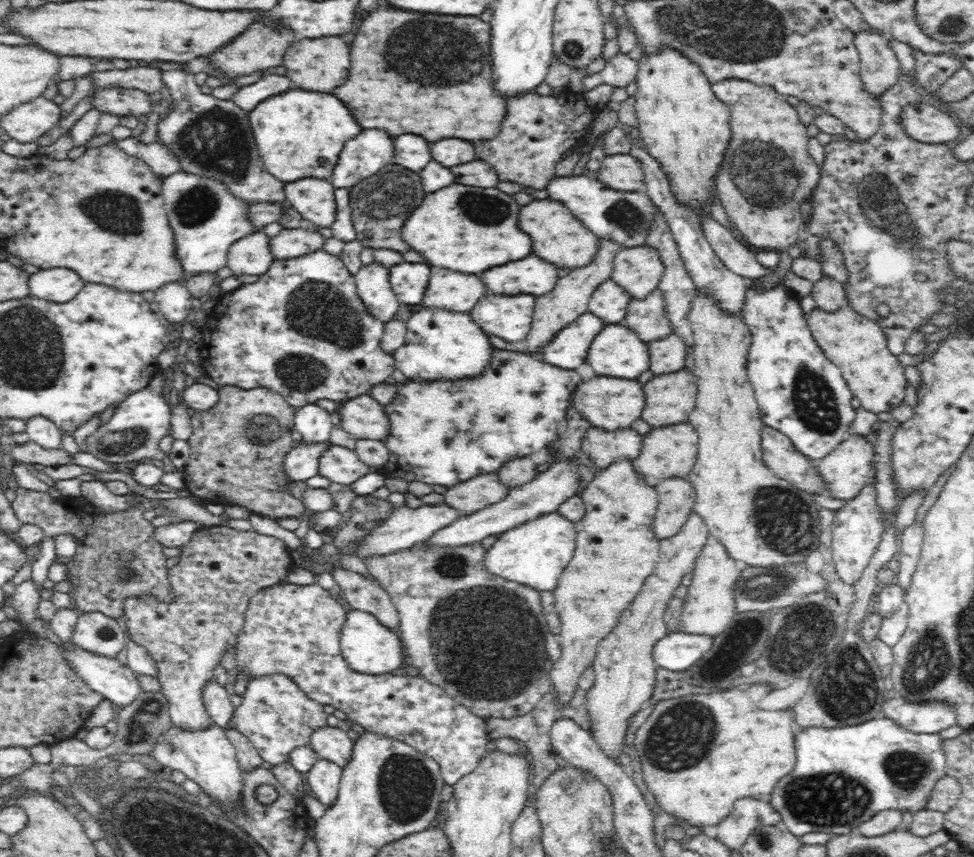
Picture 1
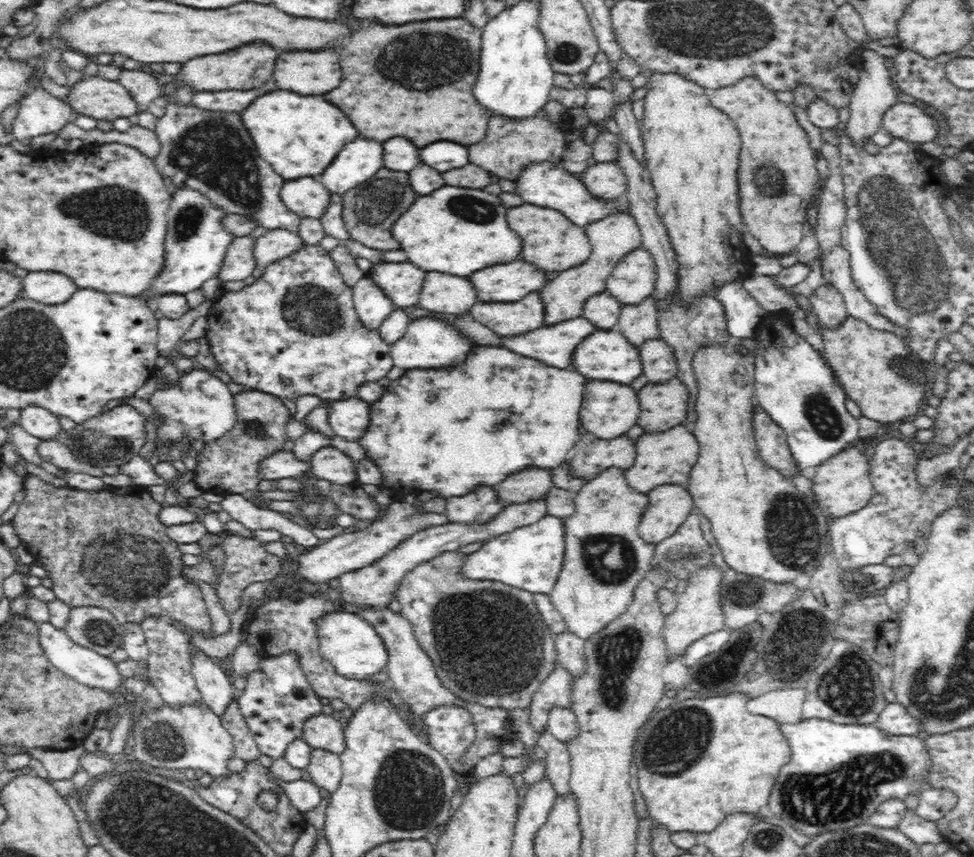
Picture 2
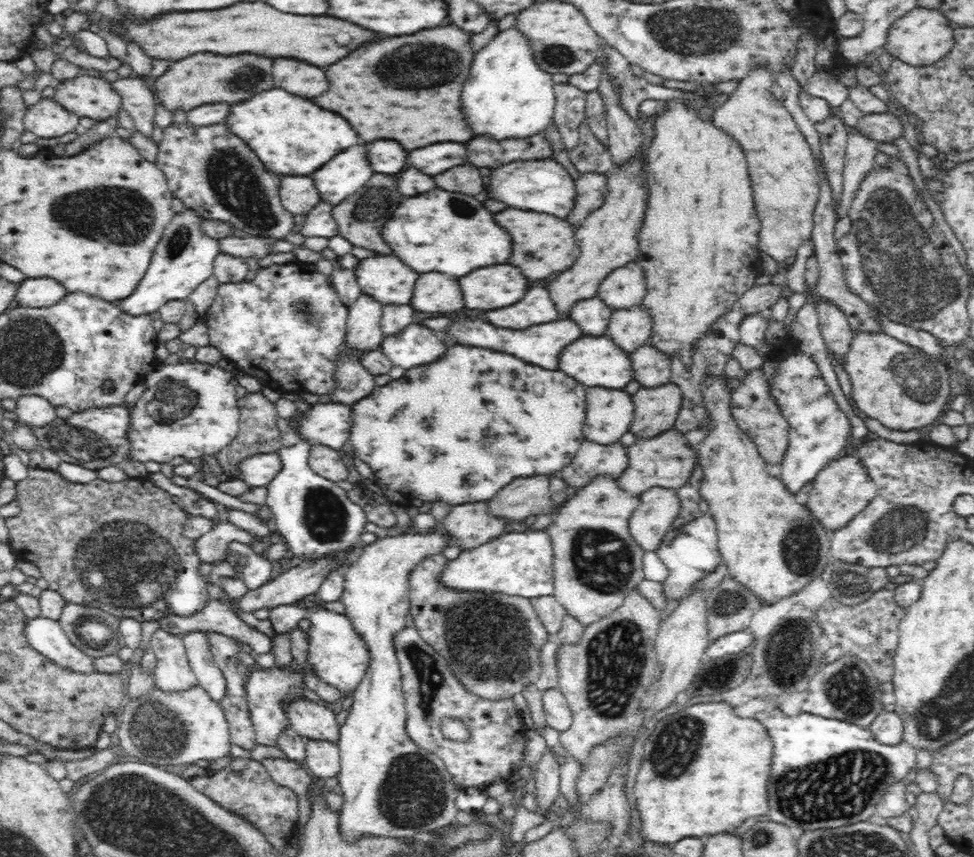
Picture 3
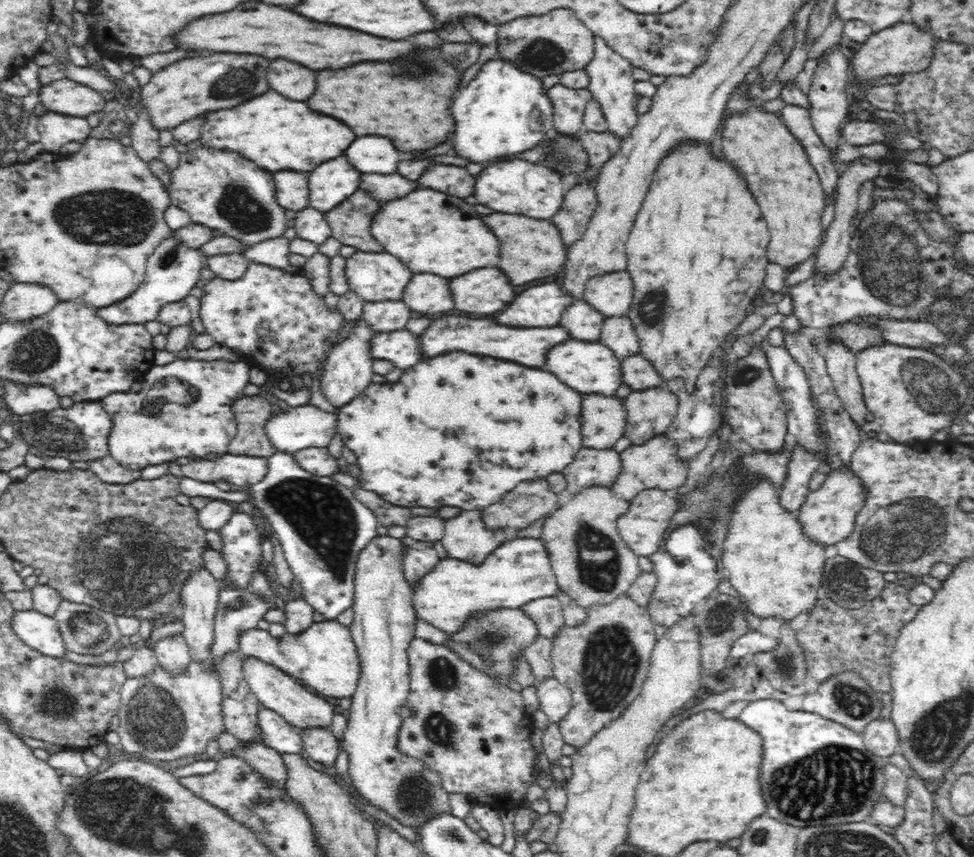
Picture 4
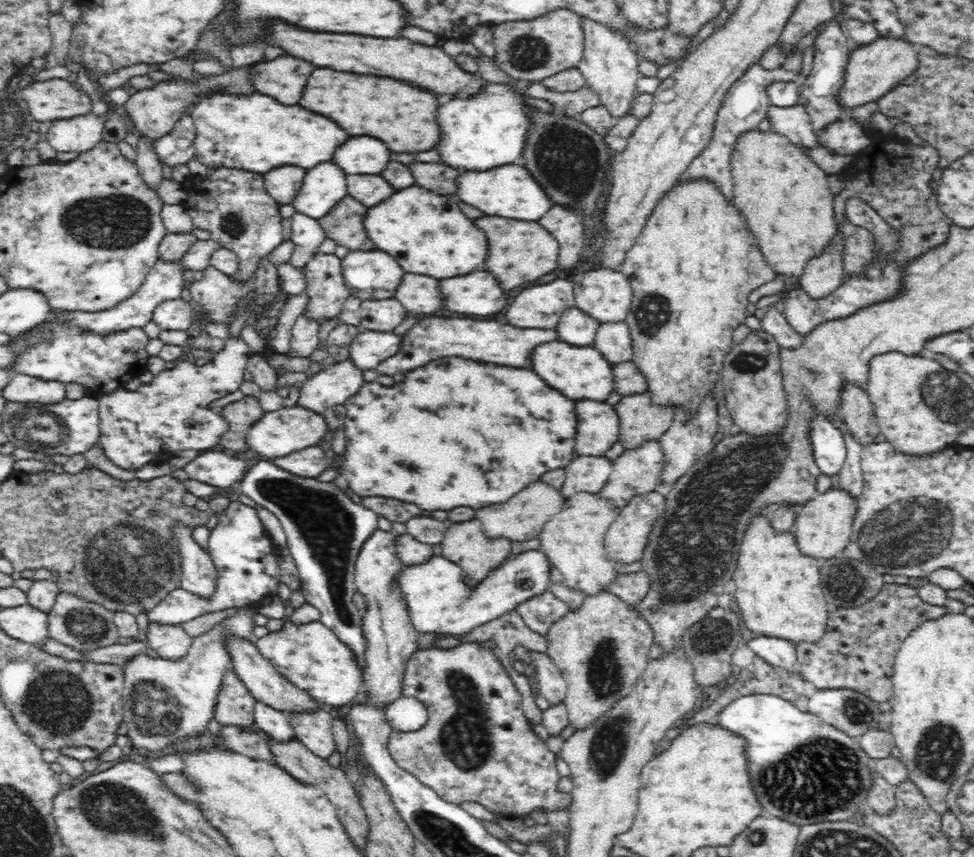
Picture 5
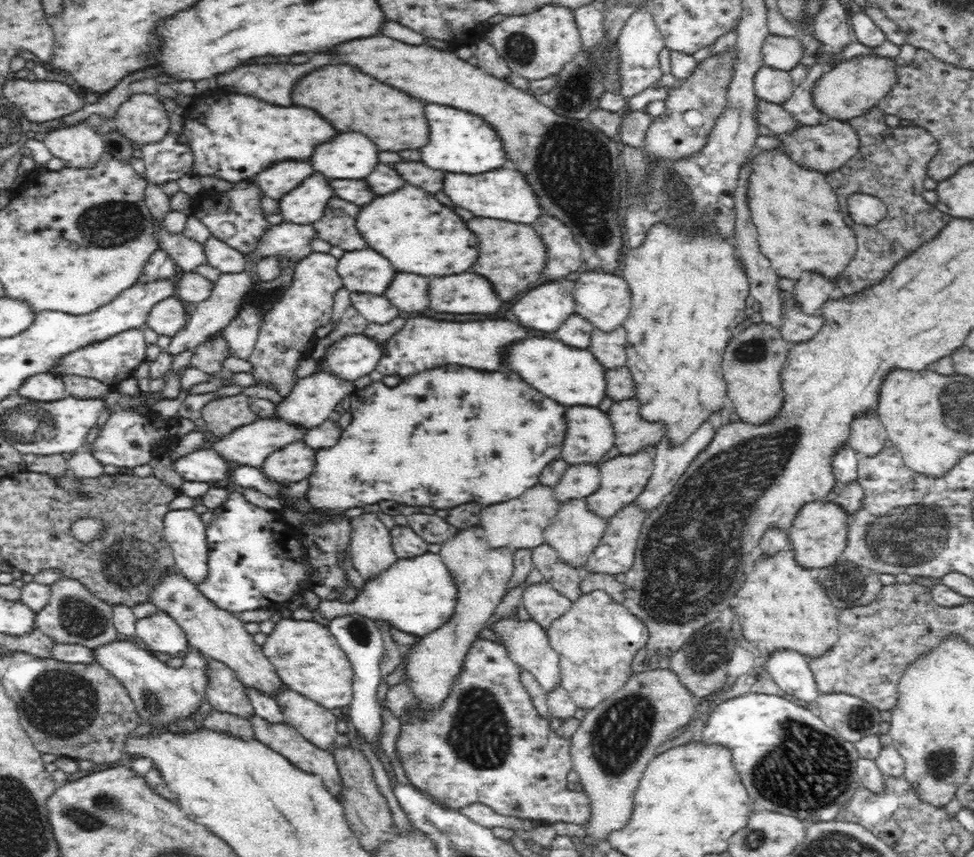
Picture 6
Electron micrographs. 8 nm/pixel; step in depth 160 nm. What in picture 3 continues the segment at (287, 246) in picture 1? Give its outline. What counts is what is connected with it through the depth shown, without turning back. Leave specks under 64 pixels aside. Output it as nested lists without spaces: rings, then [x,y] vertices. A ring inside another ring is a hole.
[[[235,235],[219,239],[219,250],[224,254],[231,254],[235,257],[256,259],[264,258],[273,252],[273,244],[278,238],[270,236],[250,236],[245,238]]]

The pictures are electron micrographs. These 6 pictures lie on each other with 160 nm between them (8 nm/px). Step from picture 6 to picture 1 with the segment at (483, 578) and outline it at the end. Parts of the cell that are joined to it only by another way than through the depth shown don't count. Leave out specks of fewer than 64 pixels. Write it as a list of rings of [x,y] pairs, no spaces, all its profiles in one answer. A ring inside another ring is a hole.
[[[490,473],[447,488],[443,495],[448,506],[458,513],[469,515],[504,500],[509,489],[497,473]]]

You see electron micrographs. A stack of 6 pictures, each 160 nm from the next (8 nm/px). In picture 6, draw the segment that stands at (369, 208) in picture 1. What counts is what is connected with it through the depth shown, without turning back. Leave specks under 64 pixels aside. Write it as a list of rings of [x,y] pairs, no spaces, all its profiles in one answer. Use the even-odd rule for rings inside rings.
[[[330,198],[323,215],[312,224],[315,236],[329,242],[331,246],[340,246],[345,251],[363,249],[366,246],[360,232],[354,228],[354,218],[358,206]]]

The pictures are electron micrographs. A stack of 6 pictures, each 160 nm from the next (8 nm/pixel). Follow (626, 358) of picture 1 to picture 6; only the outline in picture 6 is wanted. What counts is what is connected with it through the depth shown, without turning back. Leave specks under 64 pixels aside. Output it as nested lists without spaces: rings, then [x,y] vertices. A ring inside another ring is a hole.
[[[524,338],[504,348],[502,366],[508,368],[508,372],[516,372],[528,386],[532,386],[534,390],[538,390],[560,406],[598,406],[604,400],[604,370],[602,366],[598,366],[598,360],[588,350],[574,350],[558,340],[548,338]]]

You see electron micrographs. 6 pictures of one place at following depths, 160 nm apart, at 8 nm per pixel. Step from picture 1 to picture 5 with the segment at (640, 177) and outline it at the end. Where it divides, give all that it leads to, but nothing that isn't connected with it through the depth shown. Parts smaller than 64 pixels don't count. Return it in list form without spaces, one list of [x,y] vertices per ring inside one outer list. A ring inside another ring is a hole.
[[[554,206],[544,218],[538,220],[538,224],[546,228],[560,244],[558,270],[572,270],[580,262],[584,250],[582,224],[578,222],[576,214],[570,214],[570,210],[558,210],[558,206]]]

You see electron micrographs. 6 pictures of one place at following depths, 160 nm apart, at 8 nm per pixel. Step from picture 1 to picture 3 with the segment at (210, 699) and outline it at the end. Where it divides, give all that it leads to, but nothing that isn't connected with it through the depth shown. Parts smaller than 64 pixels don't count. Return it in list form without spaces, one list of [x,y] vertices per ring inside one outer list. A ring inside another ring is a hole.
[[[190,631],[181,637],[188,662],[198,679],[197,684],[220,703],[227,691],[227,680],[210,650],[209,638],[202,631]]]

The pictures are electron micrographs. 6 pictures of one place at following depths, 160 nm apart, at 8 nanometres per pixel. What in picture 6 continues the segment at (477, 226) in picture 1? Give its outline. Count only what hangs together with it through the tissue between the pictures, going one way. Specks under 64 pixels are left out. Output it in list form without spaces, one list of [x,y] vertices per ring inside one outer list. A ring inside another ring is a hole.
[[[404,186],[398,192],[374,198],[372,204],[362,208],[356,226],[368,240],[368,246],[388,258],[398,272],[420,276],[460,274],[478,256],[478,242],[466,230],[464,222],[432,194],[414,186]]]

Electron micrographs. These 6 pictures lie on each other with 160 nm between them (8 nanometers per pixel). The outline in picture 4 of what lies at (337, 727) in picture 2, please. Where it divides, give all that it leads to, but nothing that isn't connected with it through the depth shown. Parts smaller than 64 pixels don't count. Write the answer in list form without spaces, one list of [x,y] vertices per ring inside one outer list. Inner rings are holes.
[[[248,657],[243,661],[243,673],[251,692],[258,697],[259,702],[266,709],[280,714],[286,722],[298,728],[313,729],[314,727],[326,727],[331,730],[334,714],[332,707],[325,699],[313,692],[306,690],[295,678],[290,678],[277,666],[261,661],[258,658]]]

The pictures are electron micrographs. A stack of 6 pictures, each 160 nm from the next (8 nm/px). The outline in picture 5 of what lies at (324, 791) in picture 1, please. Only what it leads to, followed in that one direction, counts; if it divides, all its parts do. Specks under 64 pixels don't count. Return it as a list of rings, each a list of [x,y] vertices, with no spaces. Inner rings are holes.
[[[321,710],[290,711],[289,721],[296,739],[300,739],[310,751],[322,758],[328,758],[335,750],[334,717]]]

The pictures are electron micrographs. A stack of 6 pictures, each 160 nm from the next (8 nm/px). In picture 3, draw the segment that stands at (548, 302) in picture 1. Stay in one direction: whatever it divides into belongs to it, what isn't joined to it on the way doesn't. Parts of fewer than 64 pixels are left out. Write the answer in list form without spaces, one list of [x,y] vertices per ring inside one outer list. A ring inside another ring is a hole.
[[[634,158],[634,161],[626,162],[626,165],[618,166],[607,174],[607,190],[602,206],[588,214],[576,230],[580,256],[566,272],[561,272],[554,282],[548,284],[550,294],[554,294],[554,302],[558,302],[558,310],[562,310],[564,316],[576,302],[596,296],[601,282],[614,269],[638,258],[638,230],[647,207],[646,178],[642,177],[641,169],[641,158]]]

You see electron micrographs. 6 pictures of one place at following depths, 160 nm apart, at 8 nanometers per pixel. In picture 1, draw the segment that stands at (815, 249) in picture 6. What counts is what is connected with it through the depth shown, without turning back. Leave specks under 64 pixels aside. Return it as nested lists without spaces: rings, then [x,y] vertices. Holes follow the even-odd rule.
[[[730,78],[711,84],[714,94],[730,109],[731,140],[726,144],[726,154],[714,174],[716,191],[720,195],[723,209],[740,231],[747,245],[766,250],[786,250],[796,244],[800,229],[801,212],[799,207],[815,189],[820,178],[819,165],[808,154],[808,134],[806,125],[802,124],[797,107],[792,107],[787,96],[780,94],[768,85],[757,85],[747,80]]]

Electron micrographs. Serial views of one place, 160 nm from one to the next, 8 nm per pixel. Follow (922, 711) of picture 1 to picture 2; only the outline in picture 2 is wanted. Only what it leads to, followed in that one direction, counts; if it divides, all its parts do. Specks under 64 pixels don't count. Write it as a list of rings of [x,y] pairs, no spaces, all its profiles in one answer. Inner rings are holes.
[[[897,701],[892,704],[887,703],[878,720],[875,720],[873,724],[888,734],[900,736],[915,735],[921,729],[921,722],[911,716]]]

